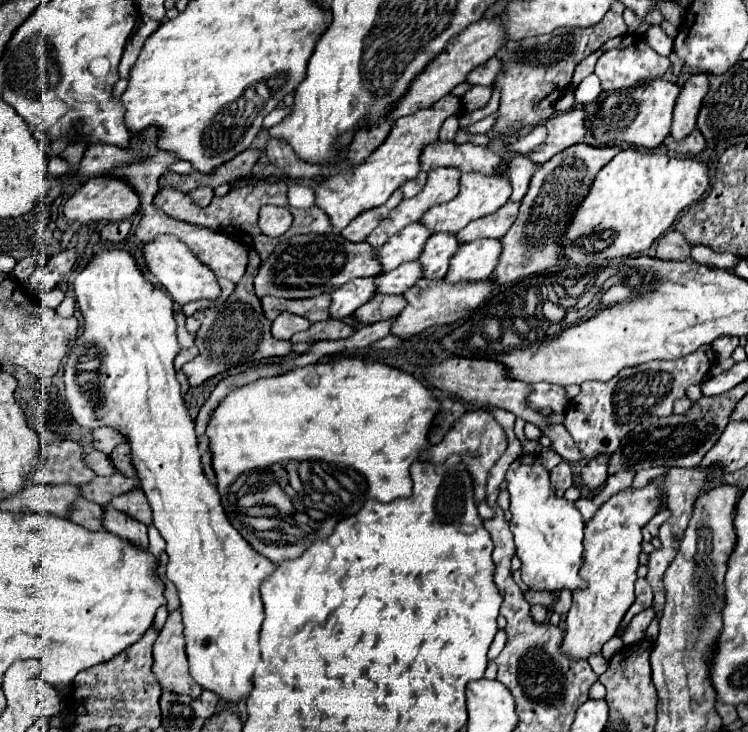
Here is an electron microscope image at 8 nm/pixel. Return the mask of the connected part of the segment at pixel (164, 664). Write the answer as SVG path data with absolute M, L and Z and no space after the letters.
M172 612L154 642L154 666L152 672L156 682L162 686L162 692L188 694L198 698L202 688L192 680L188 672L188 660L184 652L184 636L182 636L182 616L180 612Z

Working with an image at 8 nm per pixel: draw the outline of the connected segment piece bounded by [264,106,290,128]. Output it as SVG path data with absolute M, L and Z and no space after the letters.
M274 108L266 118L264 118L264 128L272 128L272 126L276 126L276 124L280 124L286 116L290 114L290 108Z

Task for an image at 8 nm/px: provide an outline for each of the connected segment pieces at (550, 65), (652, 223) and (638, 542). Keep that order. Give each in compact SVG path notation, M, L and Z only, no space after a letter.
M616 2L596 26L558 28L550 34L542 34L536 38L506 42L500 52L496 52L496 58L504 62L504 72L500 72L500 76L496 76L496 80L492 82L492 86L500 90L500 106L494 132L500 136L510 136L518 134L524 128L534 128L544 120L552 118L556 114L554 104L564 96L564 90L570 86L574 68L586 56L596 52L606 40L626 34L622 10L624 4Z
M628 148L618 152L598 174L588 190L588 196L576 208L576 216L564 232L564 260L576 266L588 266L606 258L620 258L646 252L676 220L676 216L694 204L708 188L708 166L698 158L668 156L650 150Z
M648 482L642 488L626 488L622 492L616 492L610 496L606 504L598 508L598 512L586 522L586 534L584 534L584 564L580 568L580 576L588 580L586 590L574 592L572 608L566 614L566 634L562 652L566 652L574 660L586 660L590 654L598 654L612 636L616 636L616 630L620 626L620 620L624 618L626 610L632 606L634 600L634 582L636 582L636 570L638 570L638 556L642 552L642 528L648 524L648 520L658 512L662 504L660 488L654 482Z

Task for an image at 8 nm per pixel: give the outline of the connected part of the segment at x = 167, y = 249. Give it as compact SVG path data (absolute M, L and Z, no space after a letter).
M156 236L152 242L148 242L144 248L144 262L146 268L156 276L156 280L168 290L168 294L174 298L174 302L178 302L180 306L192 300L200 300L200 298L210 298L214 300L220 294L220 286L218 286L218 278L214 276L214 272L210 268L206 268L190 250L188 246L174 238L174 236Z

